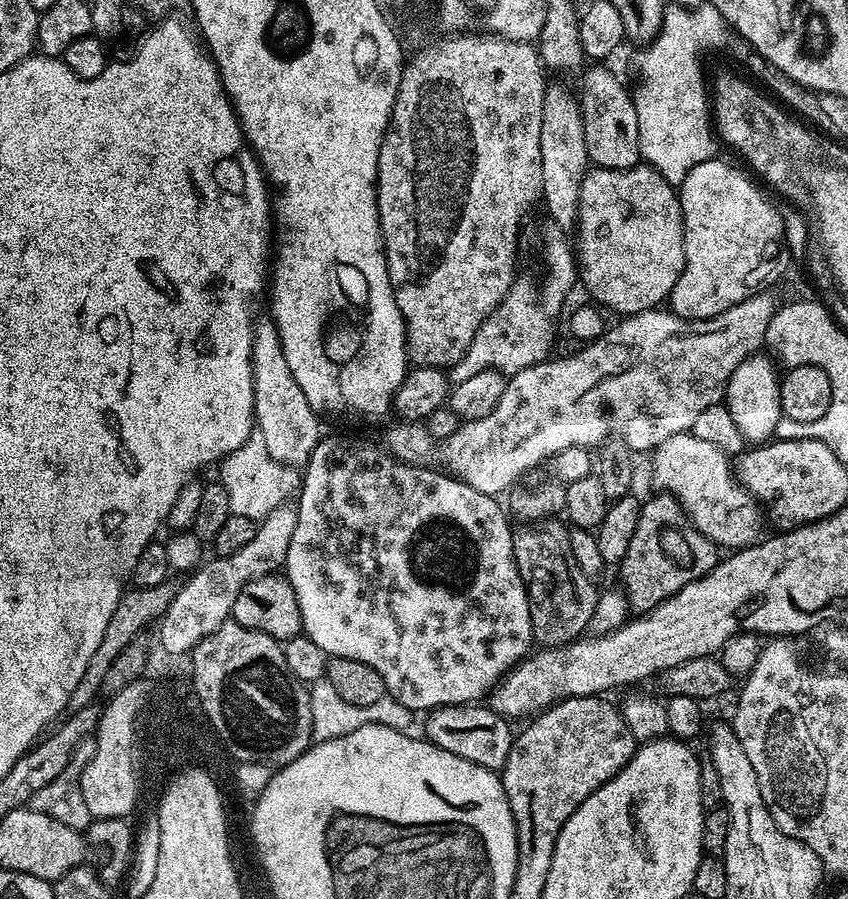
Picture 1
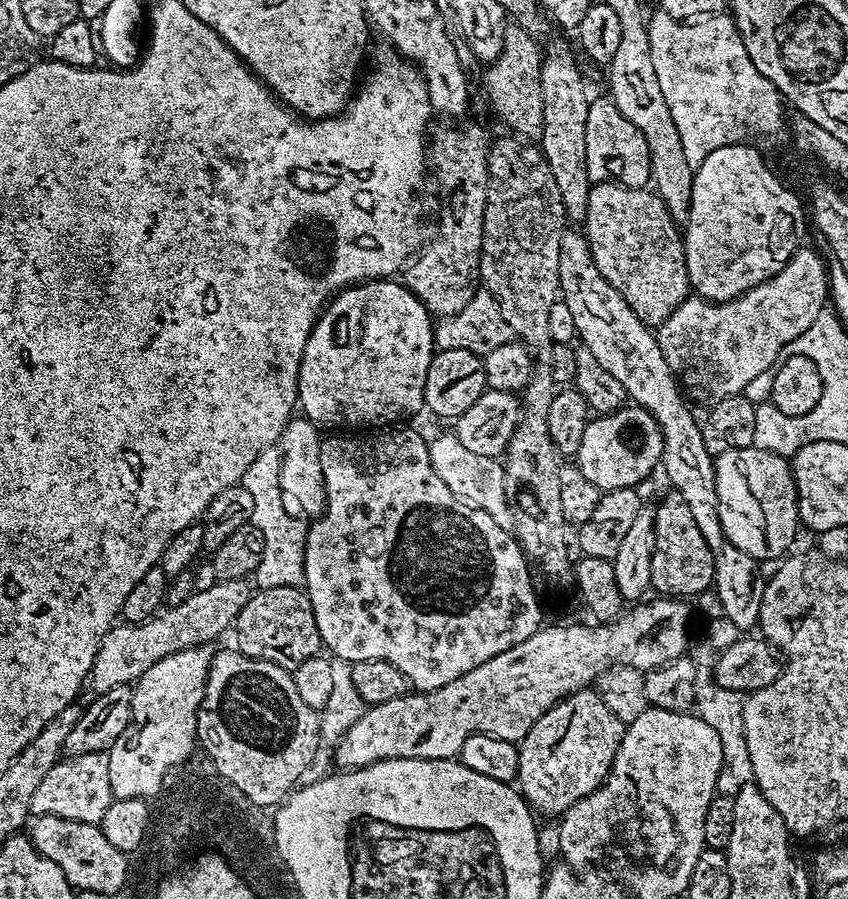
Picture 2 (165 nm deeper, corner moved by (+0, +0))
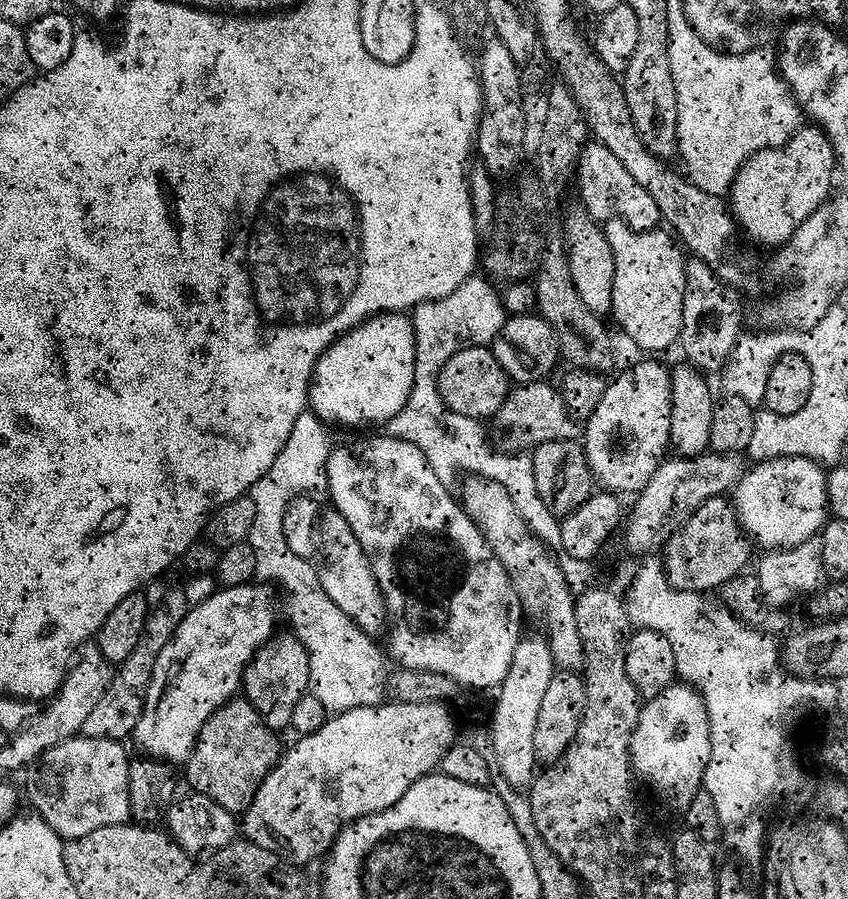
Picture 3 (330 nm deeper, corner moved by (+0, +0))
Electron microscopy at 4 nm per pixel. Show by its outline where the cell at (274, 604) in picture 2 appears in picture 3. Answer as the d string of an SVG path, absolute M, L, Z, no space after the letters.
M273 634L253 653L242 677L243 691L248 691L247 699L257 709L265 724L273 730L287 729L292 722L294 702L309 687L310 666L304 643L295 634L279 636Z

